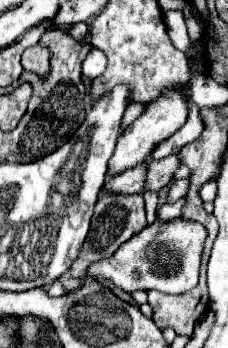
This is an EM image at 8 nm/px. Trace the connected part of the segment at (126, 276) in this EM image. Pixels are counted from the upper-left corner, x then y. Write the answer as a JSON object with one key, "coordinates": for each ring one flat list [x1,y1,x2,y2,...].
{"coordinates":[[156,218,154,224,144,226,138,234,126,240,108,260,94,262,88,274,96,280,108,280,126,292,158,290,164,294,184,294,196,288,200,274,200,258,206,242,206,228,200,222,174,218,164,222]]}

